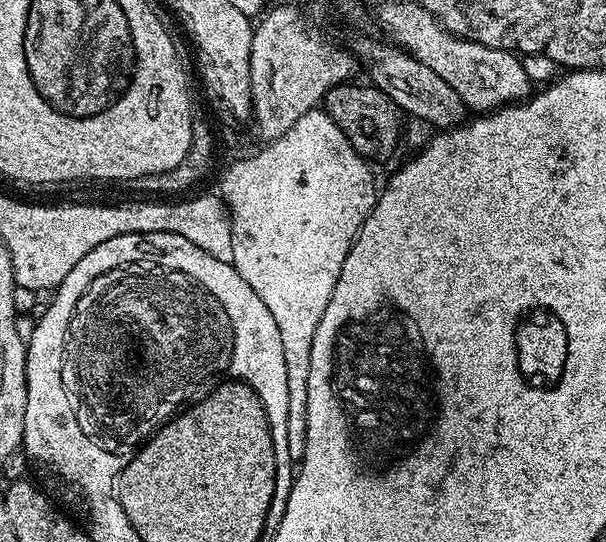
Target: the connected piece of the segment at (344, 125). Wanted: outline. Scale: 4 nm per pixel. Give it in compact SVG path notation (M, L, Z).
M352 85L330 88L330 92L326 92L324 97L322 109L328 113L330 120L334 120L334 124L338 124L338 128L342 128L346 140L358 151L361 158L373 163L384 162L395 152L396 145L400 142L402 111L392 103L390 96L386 96L376 86Z

